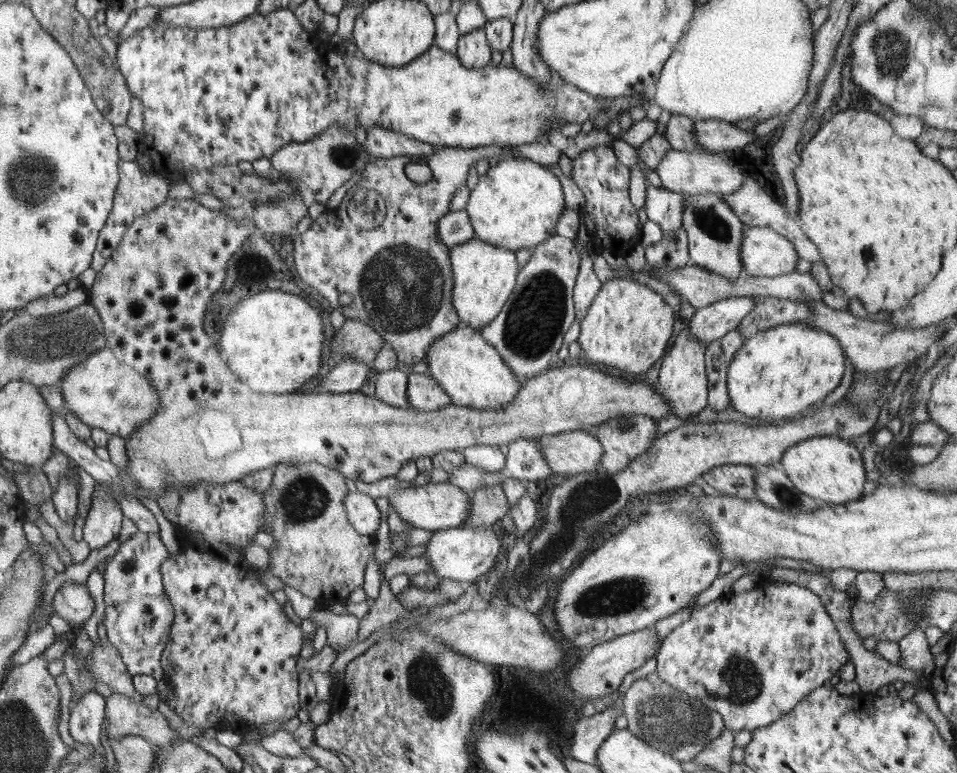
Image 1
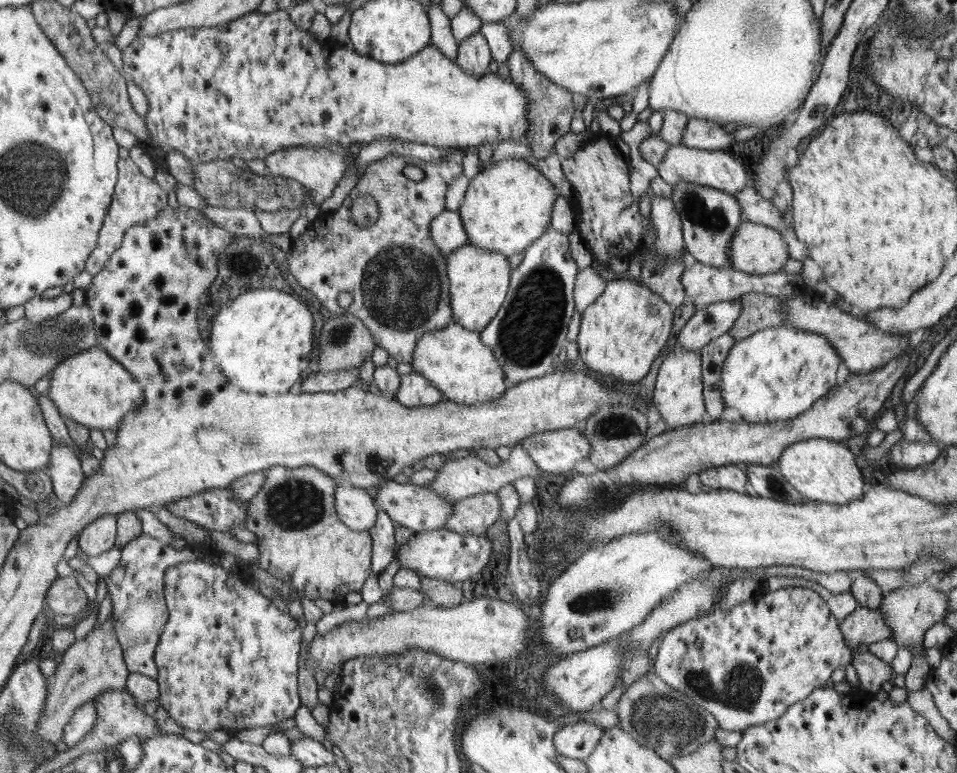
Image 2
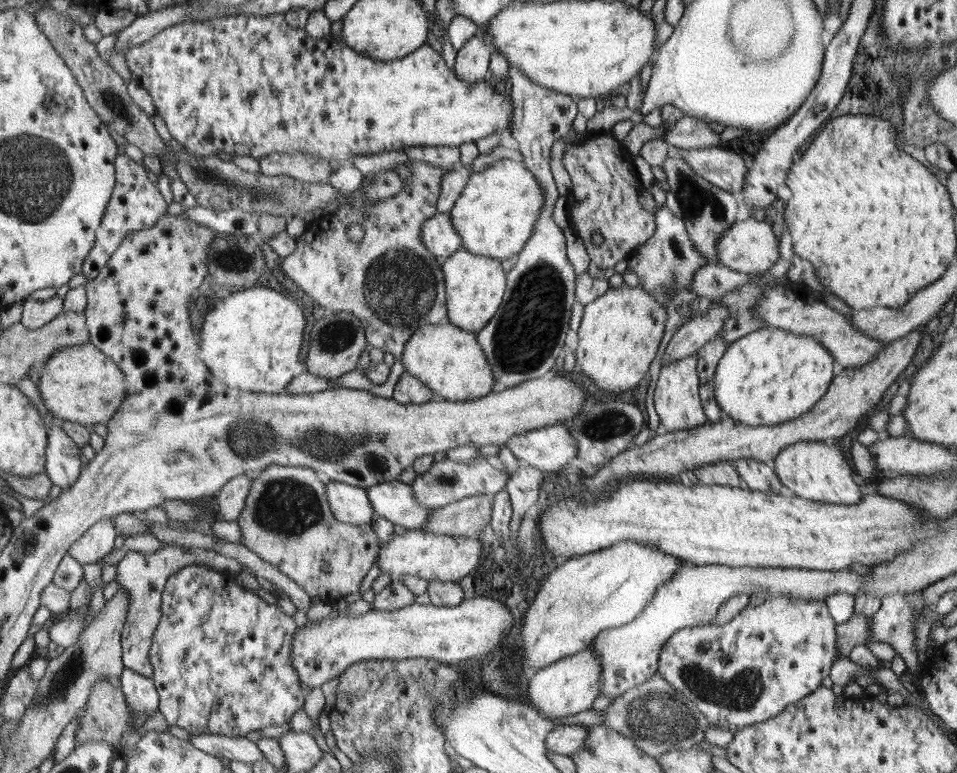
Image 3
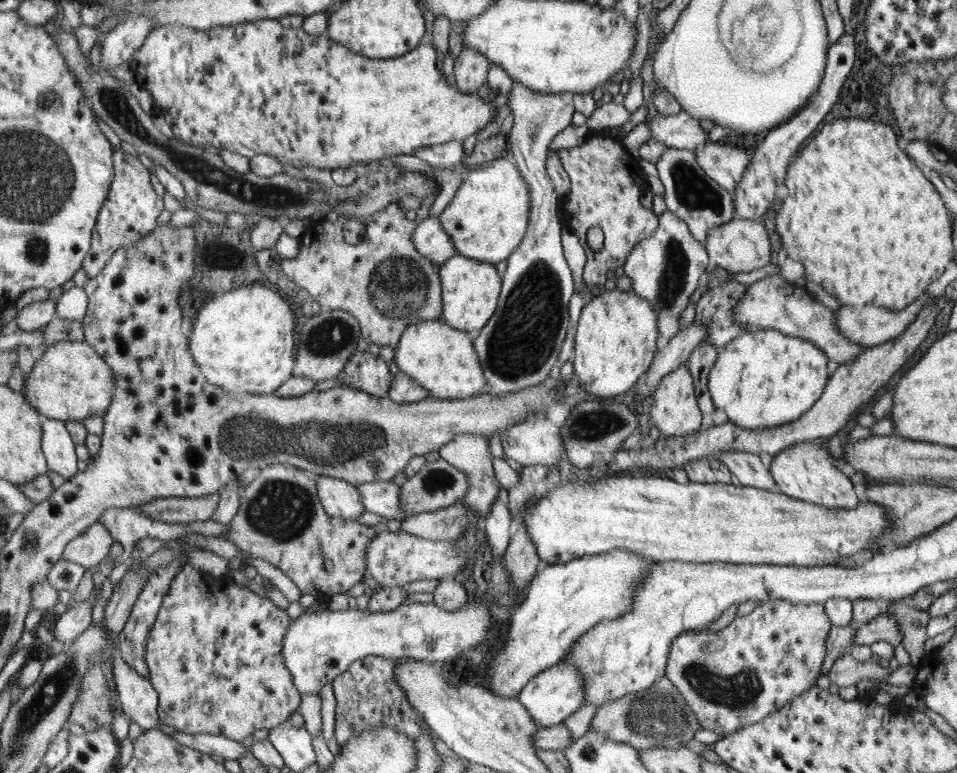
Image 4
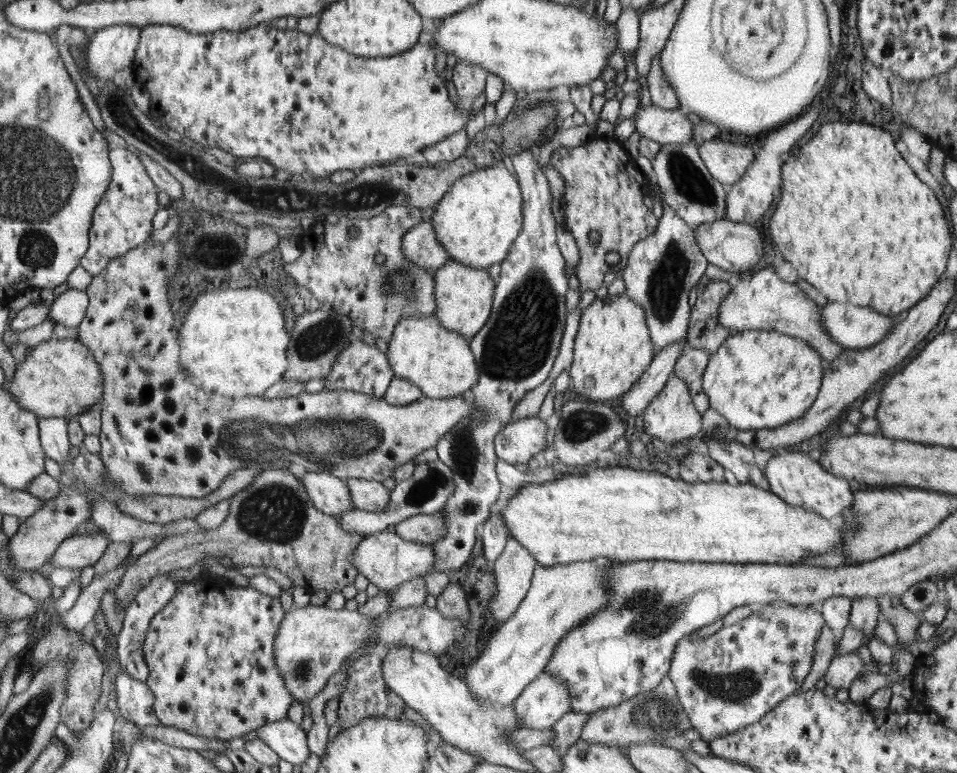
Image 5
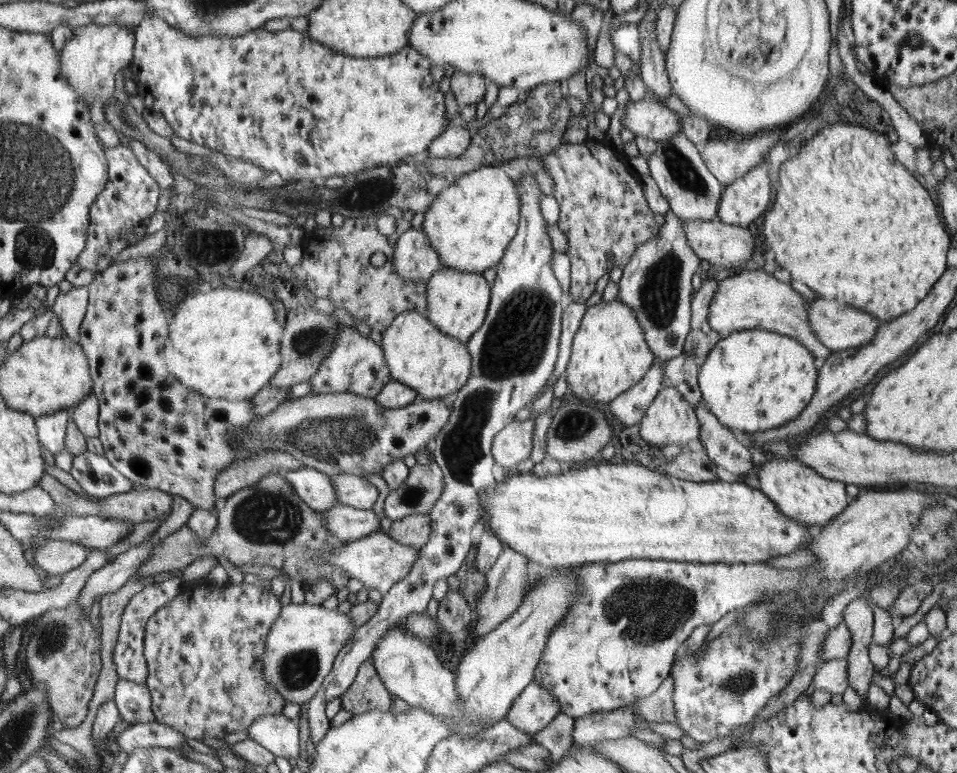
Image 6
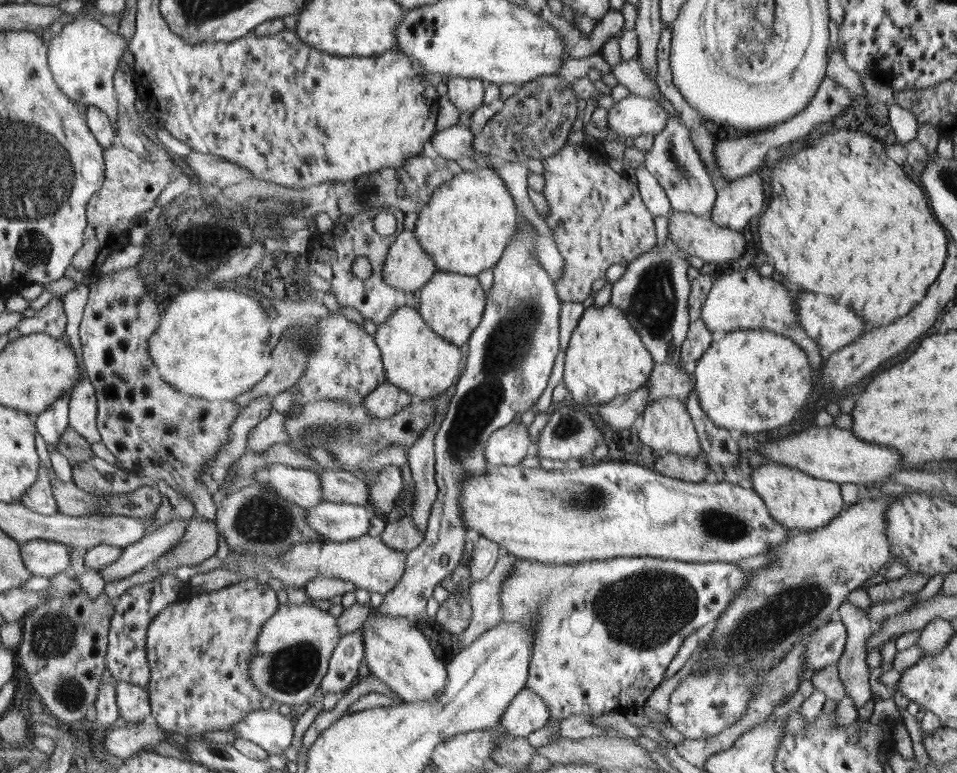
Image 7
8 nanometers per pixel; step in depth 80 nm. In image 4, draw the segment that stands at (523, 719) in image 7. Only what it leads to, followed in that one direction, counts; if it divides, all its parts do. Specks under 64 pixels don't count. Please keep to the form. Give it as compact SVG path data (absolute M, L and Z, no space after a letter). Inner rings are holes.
M561 661L559 665L552 666L551 669L544 670L543 673L532 678L516 699L530 711L540 728L544 728L562 725L571 714L582 707L586 702L584 691L586 691L584 677L572 664Z

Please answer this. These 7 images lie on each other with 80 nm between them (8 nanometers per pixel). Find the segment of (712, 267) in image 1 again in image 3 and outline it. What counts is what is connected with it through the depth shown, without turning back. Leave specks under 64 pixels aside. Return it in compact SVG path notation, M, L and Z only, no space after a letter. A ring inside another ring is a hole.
M673 150L667 154L661 167L666 172L666 183L670 187L666 192L666 208L684 222L690 240L701 256L706 258L707 262L718 264L716 243L722 238L723 232L736 222L736 199L726 190L717 188L696 174L692 166Z

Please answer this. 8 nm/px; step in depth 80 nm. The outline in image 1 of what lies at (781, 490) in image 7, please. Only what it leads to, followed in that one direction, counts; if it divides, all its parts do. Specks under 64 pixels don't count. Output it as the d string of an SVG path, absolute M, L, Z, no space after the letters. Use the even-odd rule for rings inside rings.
M838 435L807 438L785 450L778 465L804 493L824 504L843 505L864 495L866 470L860 452Z

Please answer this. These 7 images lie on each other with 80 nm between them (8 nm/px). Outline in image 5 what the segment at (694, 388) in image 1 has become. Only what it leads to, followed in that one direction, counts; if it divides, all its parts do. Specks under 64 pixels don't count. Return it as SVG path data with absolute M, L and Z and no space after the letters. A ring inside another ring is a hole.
M671 375L664 385L646 407L643 412L644 431L650 437L660 438L668 444L687 441L696 437L702 428L702 415L694 406L691 392L688 390L687 382L684 379Z

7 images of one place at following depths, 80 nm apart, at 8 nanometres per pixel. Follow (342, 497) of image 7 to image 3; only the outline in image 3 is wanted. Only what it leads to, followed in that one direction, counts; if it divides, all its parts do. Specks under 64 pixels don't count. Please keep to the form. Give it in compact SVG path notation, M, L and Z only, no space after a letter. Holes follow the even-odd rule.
M400 480L380 482L366 490L375 515L382 515L393 525L398 524L408 530L421 530L434 511L423 507L414 498L410 484Z

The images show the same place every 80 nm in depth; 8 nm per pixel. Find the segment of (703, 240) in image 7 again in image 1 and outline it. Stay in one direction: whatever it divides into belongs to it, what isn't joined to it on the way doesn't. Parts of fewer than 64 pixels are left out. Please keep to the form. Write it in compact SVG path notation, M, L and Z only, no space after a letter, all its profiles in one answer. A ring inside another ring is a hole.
M749 227L743 232L741 261L744 274L760 277L794 272L799 256L793 242L768 227Z

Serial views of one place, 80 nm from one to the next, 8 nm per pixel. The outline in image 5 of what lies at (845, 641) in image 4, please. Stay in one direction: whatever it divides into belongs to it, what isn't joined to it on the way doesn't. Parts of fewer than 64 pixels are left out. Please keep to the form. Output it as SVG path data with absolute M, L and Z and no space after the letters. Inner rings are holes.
M824 626L820 631L820 637L816 639L816 651L814 651L814 665L812 671L808 673L807 678L804 678L804 683L800 685L800 689L794 694L800 692L808 692L816 683L826 675L830 663L836 657L836 647L838 647L838 637L835 636L835 631L828 626Z

